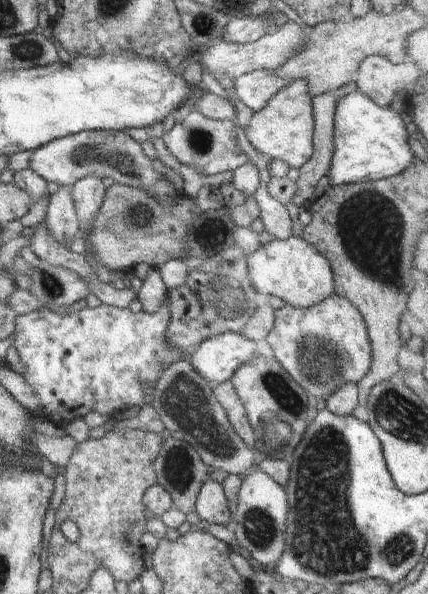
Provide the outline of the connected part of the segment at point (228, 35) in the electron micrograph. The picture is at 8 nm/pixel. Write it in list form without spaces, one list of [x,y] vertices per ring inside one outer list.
[[[229,18],[222,36],[228,43],[253,43],[270,30],[267,19],[260,18]]]

